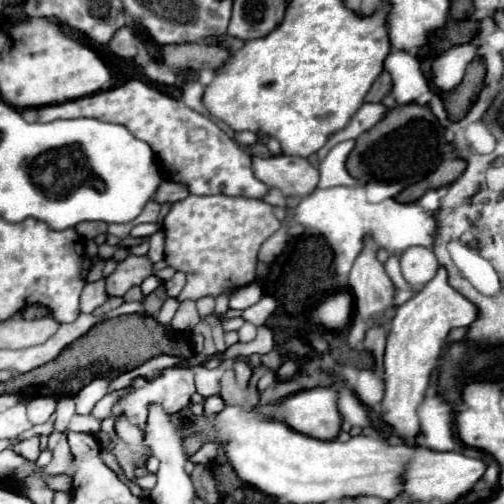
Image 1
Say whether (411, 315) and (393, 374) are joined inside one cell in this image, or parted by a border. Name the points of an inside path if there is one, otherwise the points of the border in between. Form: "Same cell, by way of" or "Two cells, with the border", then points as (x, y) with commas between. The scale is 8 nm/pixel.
Same cell, by way of (403, 347)

